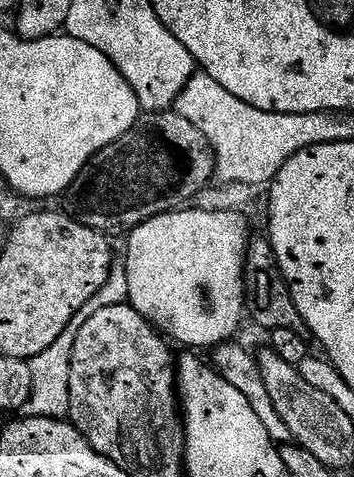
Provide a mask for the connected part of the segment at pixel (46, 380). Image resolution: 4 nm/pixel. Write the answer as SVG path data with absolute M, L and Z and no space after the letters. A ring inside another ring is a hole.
M114 263L112 272L109 273L108 283L100 289L99 293L91 298L75 314L74 320L64 329L64 332L50 348L33 359L30 359L32 368L33 396L29 401L27 410L35 418L64 419L70 408L70 372L71 356L74 354L76 337L79 331L89 320L105 308L123 306L128 303L130 288L128 287L127 272L124 263Z

